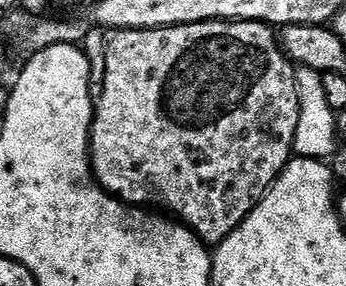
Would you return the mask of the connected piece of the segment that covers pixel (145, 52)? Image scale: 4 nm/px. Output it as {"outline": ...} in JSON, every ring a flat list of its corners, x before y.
{"outline":[[208,20,180,26,159,26,156,30,104,29,95,33,89,38,91,103,95,109,95,118,91,121,91,168,95,181,108,194,120,198,128,206,170,212,208,247,218,246,243,223,249,212,253,212,255,205,266,196,267,189,275,183,293,157,299,119,299,93,296,67,284,54,280,35,268,23,250,20]]}

